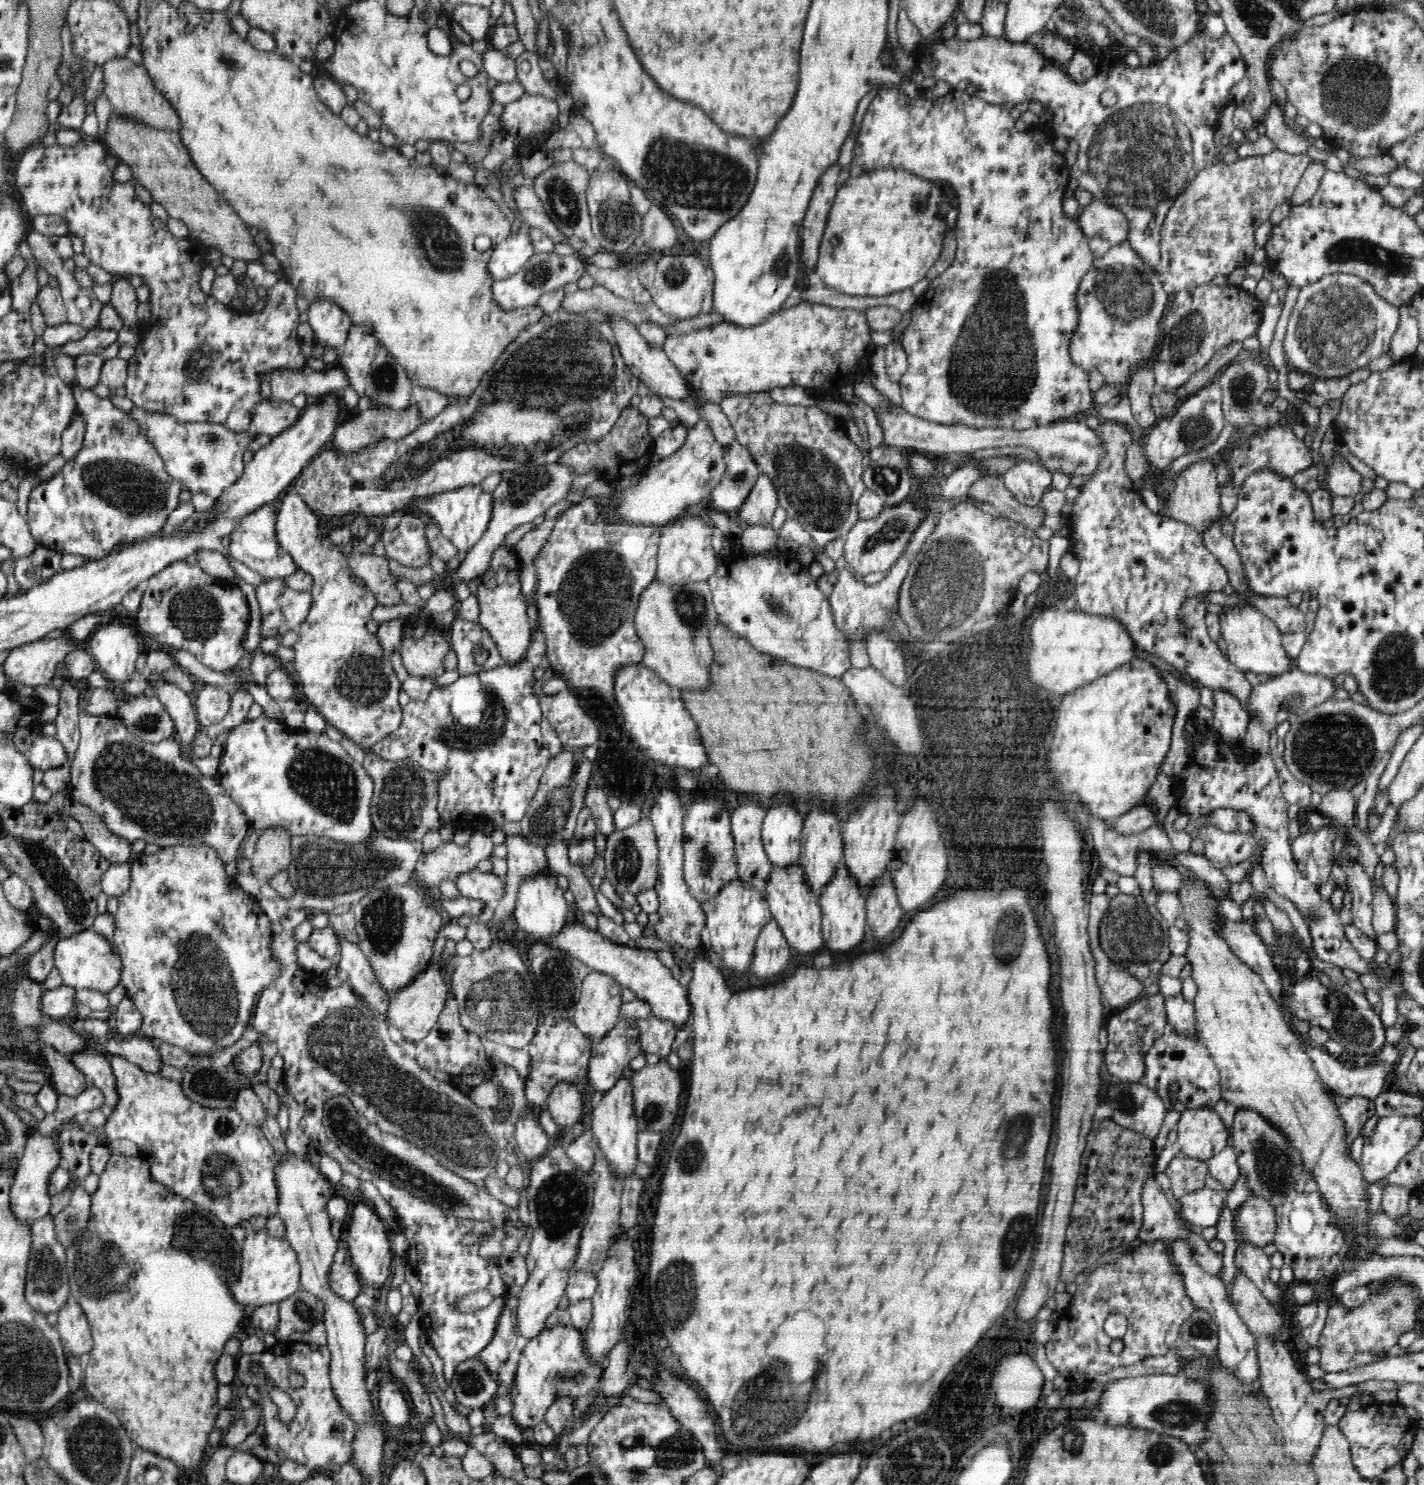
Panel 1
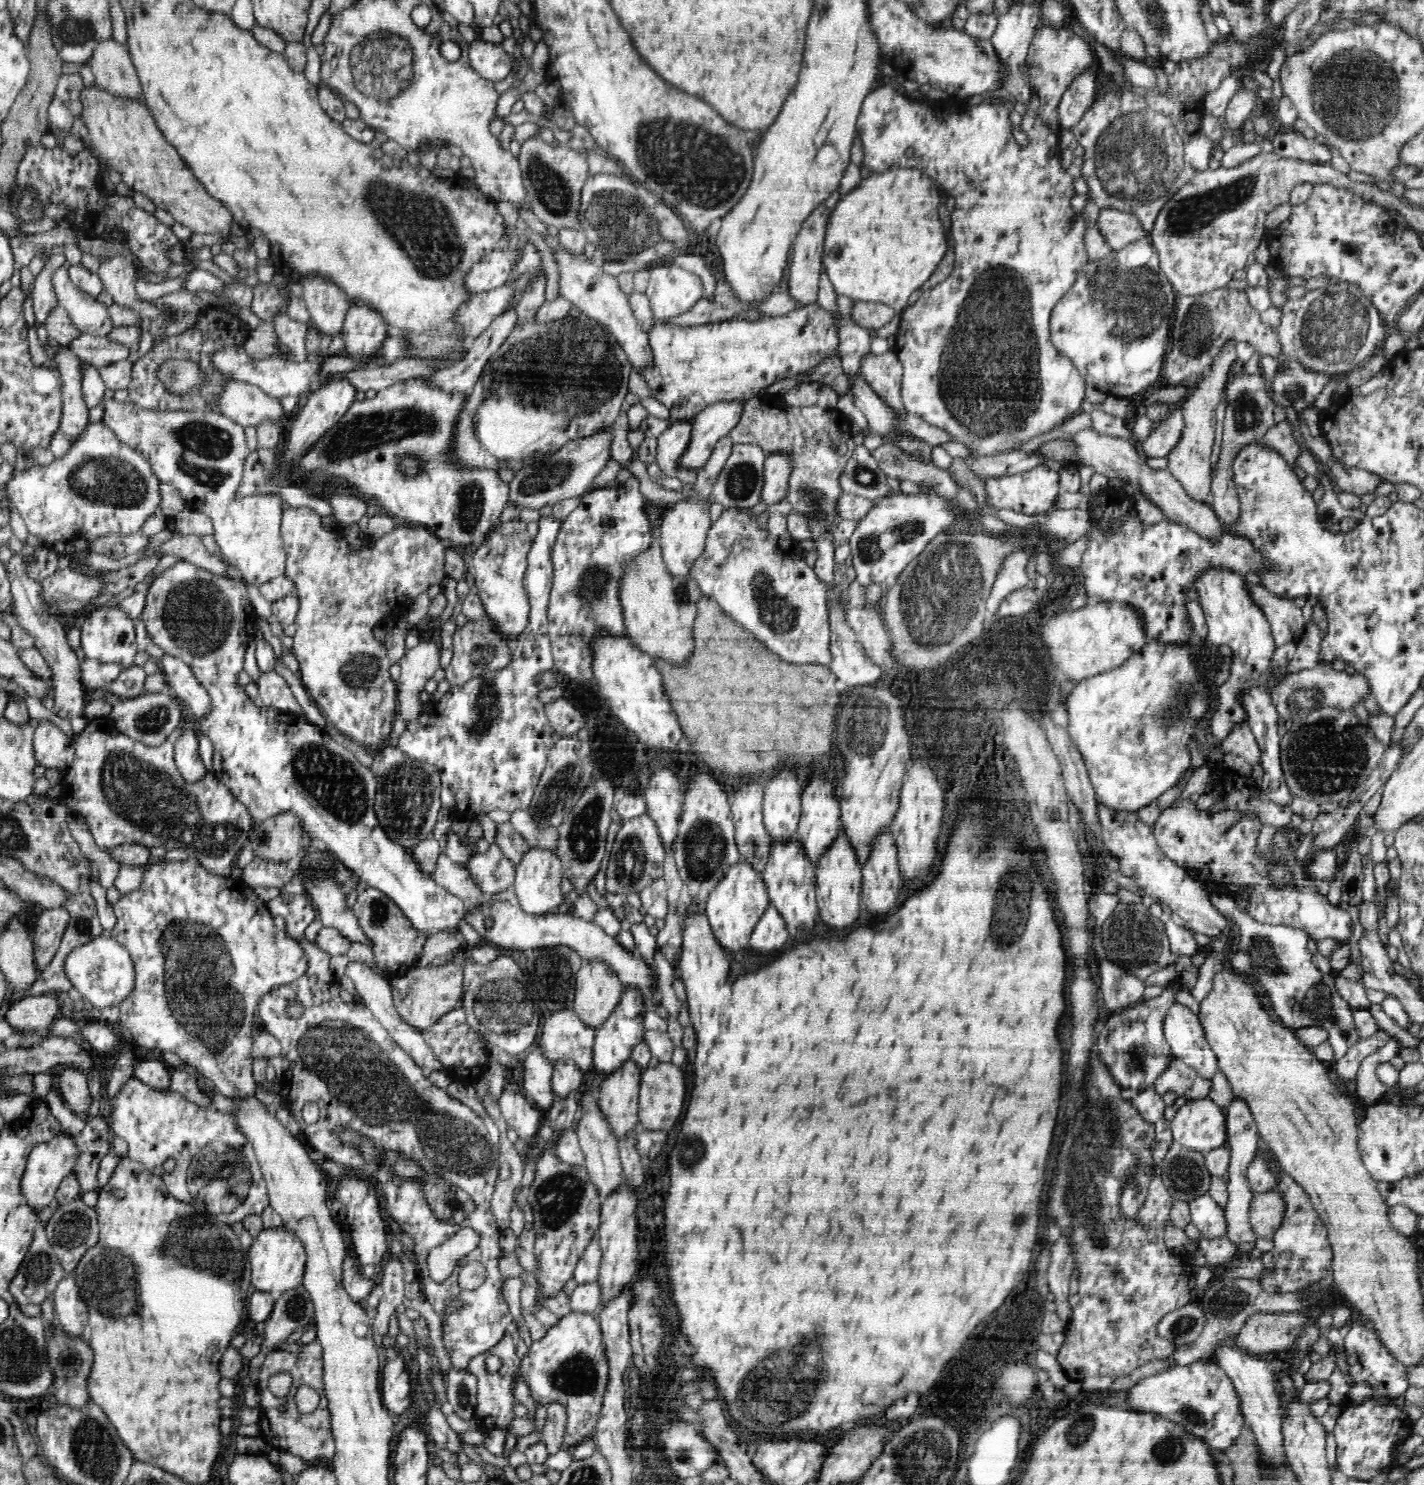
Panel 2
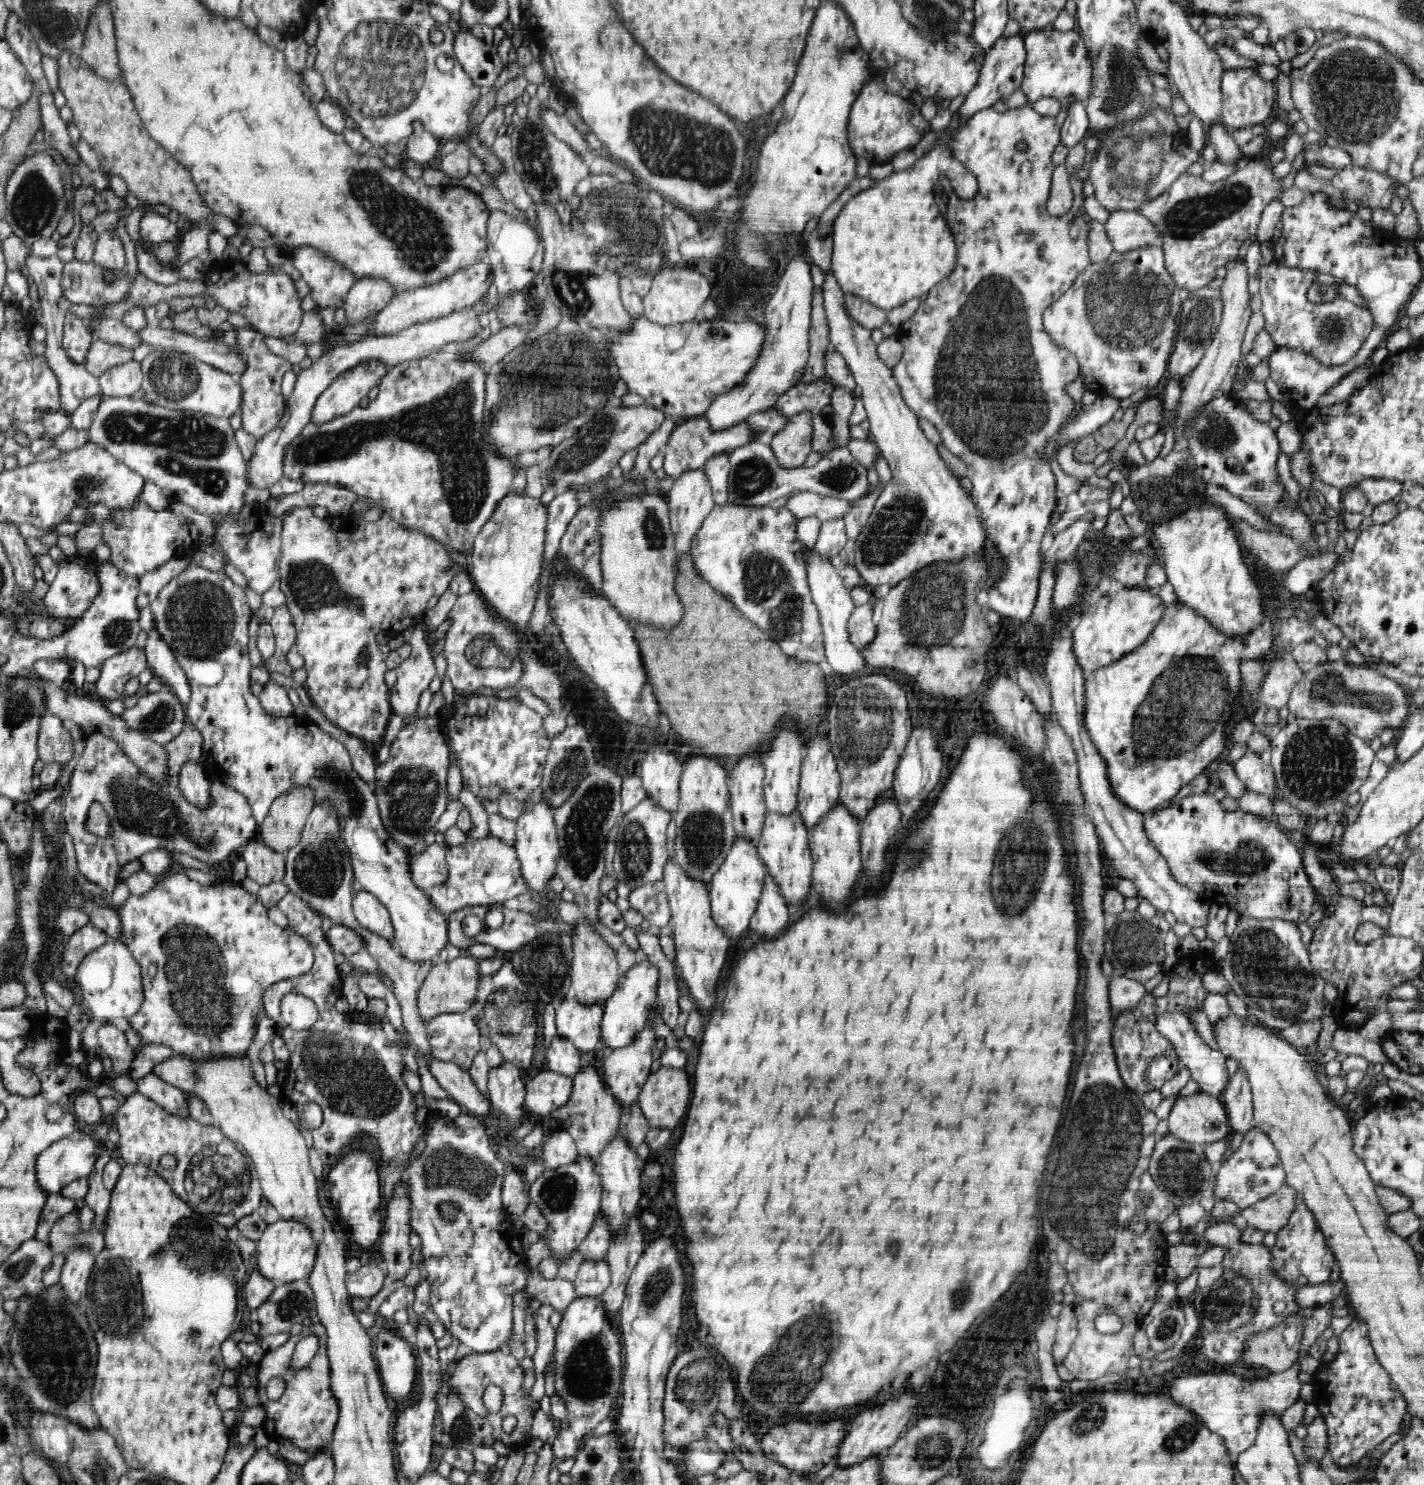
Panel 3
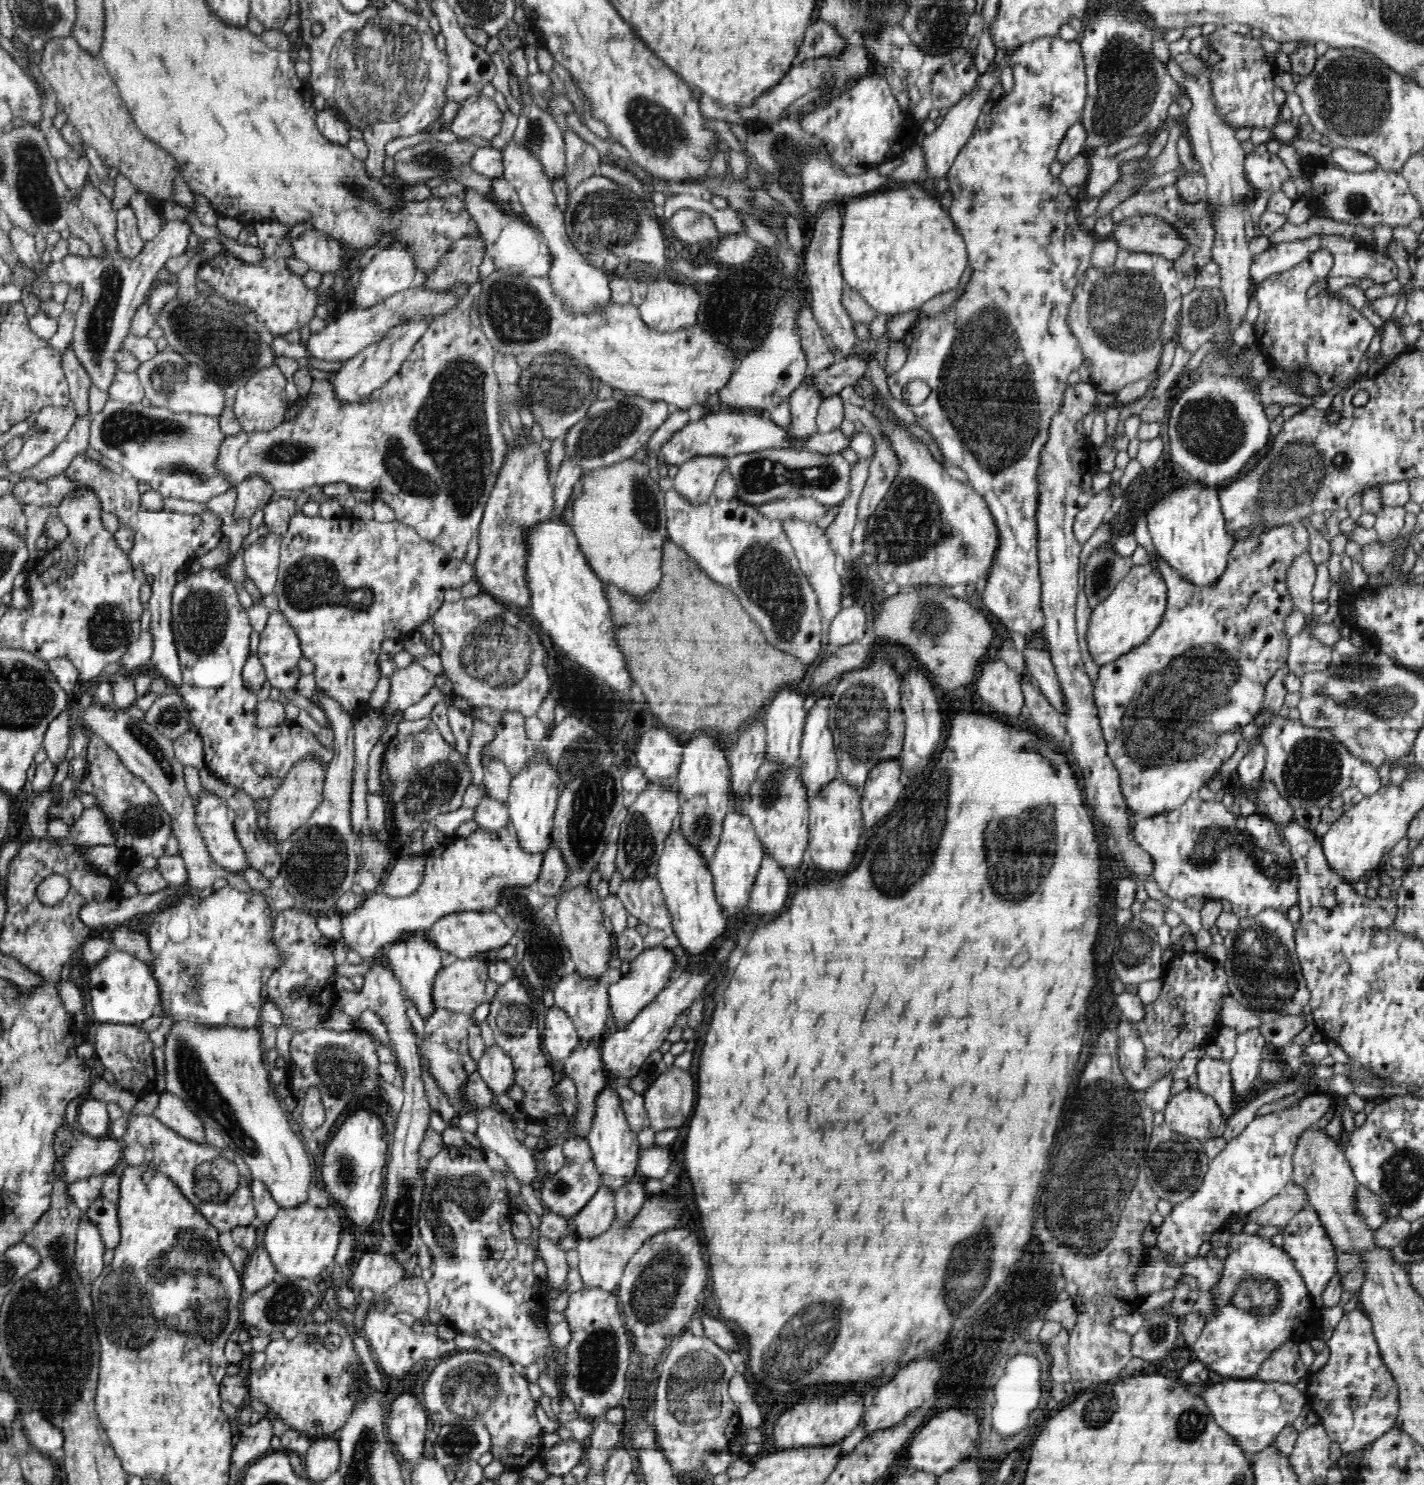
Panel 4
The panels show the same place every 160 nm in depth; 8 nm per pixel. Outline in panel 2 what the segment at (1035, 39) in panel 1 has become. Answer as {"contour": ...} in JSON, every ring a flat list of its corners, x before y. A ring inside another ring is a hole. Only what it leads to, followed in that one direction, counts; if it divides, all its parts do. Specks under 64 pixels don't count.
{"contour":[[1047,24,1035,32,1027,55,1029,86,1032,96,1030,96,1027,111,1023,115,1022,124,1020,124,1022,132,1029,139,1027,147,1020,147,1016,143,1012,134,1011,122,1008,119,998,120,996,112,992,118,991,106,986,106,986,104,971,106,968,112,962,112,962,114,950,114,948,118,934,124,932,128,930,126,926,128,926,104,928,102,921,102,917,96,901,95,888,86,874,88,863,101,858,115,856,131,862,141,864,154,862,166,872,169,874,173,892,169,914,168,934,180,948,197,952,197,956,201,956,206,951,212,950,225,950,234,954,238,953,269,948,278,923,291,912,306,907,306,901,312,899,327,894,337,896,339,895,351,903,366,900,398,904,407,907,408,907,412,919,416,932,426,945,430,954,442,964,444,971,452,970,460,978,458,978,456,1012,452,1014,448,1018,448,1019,444,1028,442,1044,432,1049,432,1081,412,1080,405,1085,398,1084,392,1086,392,1087,384,1072,360,1062,355,1052,345,1050,320,1055,304,1070,290,1079,274,1090,264,1084,240,1087,221,1082,214,1076,213,1072,209,1071,201,1076,194,1073,184,1074,178,1066,170,1063,170,1060,163,1061,149,1058,142,1062,127,1059,124,1058,106,1073,80,1079,75,1091,71,1093,64,1094,56,1092,56,1089,43,1075,34,1072,29]]}

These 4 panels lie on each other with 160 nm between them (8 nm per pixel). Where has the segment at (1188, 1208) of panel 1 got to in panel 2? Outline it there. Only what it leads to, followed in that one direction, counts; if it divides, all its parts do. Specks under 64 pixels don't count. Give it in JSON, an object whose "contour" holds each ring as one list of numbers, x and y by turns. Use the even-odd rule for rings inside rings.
{"contour":[[1208,1193,1197,1200,1192,1200,1188,1205,1191,1222,1198,1227,1201,1237,1210,1239,1226,1237,1225,1209,1222,1209]]}

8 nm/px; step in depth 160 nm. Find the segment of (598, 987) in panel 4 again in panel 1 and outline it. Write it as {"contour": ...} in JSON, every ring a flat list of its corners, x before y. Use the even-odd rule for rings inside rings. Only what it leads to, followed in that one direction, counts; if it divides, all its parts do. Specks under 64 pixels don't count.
{"contour":[[546,1016,538,1024,538,1032,530,1041,528,1051,531,1057,531,1070,525,1082,525,1096,530,1108,546,1105,552,1088,559,1084,574,1084,583,1086,588,1073,589,1063,592,1057,593,1044,574,1024,572,1020,558,1020,554,1016]]}

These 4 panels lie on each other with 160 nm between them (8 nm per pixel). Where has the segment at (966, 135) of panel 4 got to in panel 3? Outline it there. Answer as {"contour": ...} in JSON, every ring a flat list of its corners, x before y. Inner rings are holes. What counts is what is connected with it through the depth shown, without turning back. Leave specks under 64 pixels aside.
{"contour":[[1015,34,1012,38,998,38,998,40,996,40,996,44,992,44,992,48,988,48,985,52,985,60,984,64,982,64,982,70,980,70,979,83,974,90,966,96,964,104,962,104,962,106,960,106,957,110,957,114,959,114,960,119,962,119,960,125,964,125,974,112,992,107,997,100,1003,100,1008,98,1008,94,1013,94,1018,86,1021,86,1022,88,1022,84,1024,82,1024,64,1026,64,1026,56,1027,49,1024,48,1024,40,1022,40,1018,34],[956,129,944,132,914,165,905,171,893,171,890,176,877,179,873,187,856,194,839,212,833,222,831,268,844,294,859,296,883,310,891,311,922,294,928,294,938,282,952,273,952,268,956,266,956,241,944,216,937,210,936,192,932,188,936,188,935,182,942,176,949,179,962,199,972,199,978,193,977,178,952,155,950,142,956,132]]}

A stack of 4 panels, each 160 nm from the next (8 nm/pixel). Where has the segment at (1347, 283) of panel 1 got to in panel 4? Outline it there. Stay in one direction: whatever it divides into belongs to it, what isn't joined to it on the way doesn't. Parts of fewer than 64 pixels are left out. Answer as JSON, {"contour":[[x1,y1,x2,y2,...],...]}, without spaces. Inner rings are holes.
{"contour":[[1321,248,1292,270,1274,272,1255,288,1259,314,1253,333,1269,370,1272,366,1285,370,1311,368,1319,378,1322,395,1356,372,1376,334,1376,328,1366,317,1348,300,1330,293,1328,288,1308,298,1308,288,1320,278,1325,279,1332,266,1332,254]]}

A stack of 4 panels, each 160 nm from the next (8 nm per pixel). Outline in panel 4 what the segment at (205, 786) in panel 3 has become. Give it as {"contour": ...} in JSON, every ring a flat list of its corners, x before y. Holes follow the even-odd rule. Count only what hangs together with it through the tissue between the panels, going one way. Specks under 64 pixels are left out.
{"contour":[[203,788,203,792,199,795,200,796,193,801,194,814,196,825,198,825,198,829,200,829,200,834,206,843,208,853,210,853,214,862,224,868,224,870,234,873,242,872,246,866,249,866,248,859,246,859,244,849,238,837,236,837,233,817,227,807,227,802,224,798,219,798,214,793,208,792,206,788]]}

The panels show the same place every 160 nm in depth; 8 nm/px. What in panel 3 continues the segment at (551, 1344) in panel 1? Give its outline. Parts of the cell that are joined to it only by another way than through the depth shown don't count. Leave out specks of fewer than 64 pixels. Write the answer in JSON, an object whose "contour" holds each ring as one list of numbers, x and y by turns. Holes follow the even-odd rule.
{"contour":[[576,1297,567,1310,562,1313,562,1319,555,1330,556,1352,554,1352,554,1368,556,1368,556,1388,555,1394,561,1396,568,1409,567,1419,569,1426,558,1430,556,1438,551,1442,553,1450,553,1464,558,1464,566,1460,568,1456,575,1457,579,1448,586,1438,592,1434,592,1430,599,1422,606,1420,610,1416,610,1411,615,1410,615,1401,620,1396,620,1386,622,1384,622,1346,620,1346,619,1328,612,1325,608,1319,603,1301,600,1297,584,1298]]}

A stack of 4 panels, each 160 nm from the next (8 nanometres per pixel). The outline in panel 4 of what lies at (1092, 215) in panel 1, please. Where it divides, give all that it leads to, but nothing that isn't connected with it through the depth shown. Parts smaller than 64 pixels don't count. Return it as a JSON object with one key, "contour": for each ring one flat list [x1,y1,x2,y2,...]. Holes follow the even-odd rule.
{"contour":[[1136,215,1120,220,1111,237,1120,249,1160,253,1173,263,1180,252,1184,252,1185,246,1178,231,1154,215]]}

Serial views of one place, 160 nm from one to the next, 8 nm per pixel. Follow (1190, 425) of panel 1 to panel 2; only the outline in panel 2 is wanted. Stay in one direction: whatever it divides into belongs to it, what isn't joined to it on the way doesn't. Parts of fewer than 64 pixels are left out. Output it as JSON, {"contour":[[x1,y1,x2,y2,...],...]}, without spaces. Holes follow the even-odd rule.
{"contour":[[1179,405,1165,419,1157,422,1150,436,1140,444,1142,456,1147,458,1164,458,1178,444,1186,428,1186,420]]}

